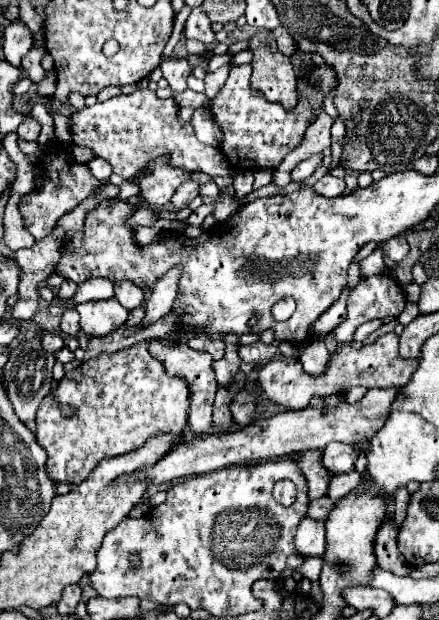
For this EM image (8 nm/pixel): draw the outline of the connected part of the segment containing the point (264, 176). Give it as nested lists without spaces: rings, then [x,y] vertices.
[[[268,168],[254,170],[254,190],[262,188],[262,186],[266,186],[270,182],[272,182],[272,170],[268,170]]]

